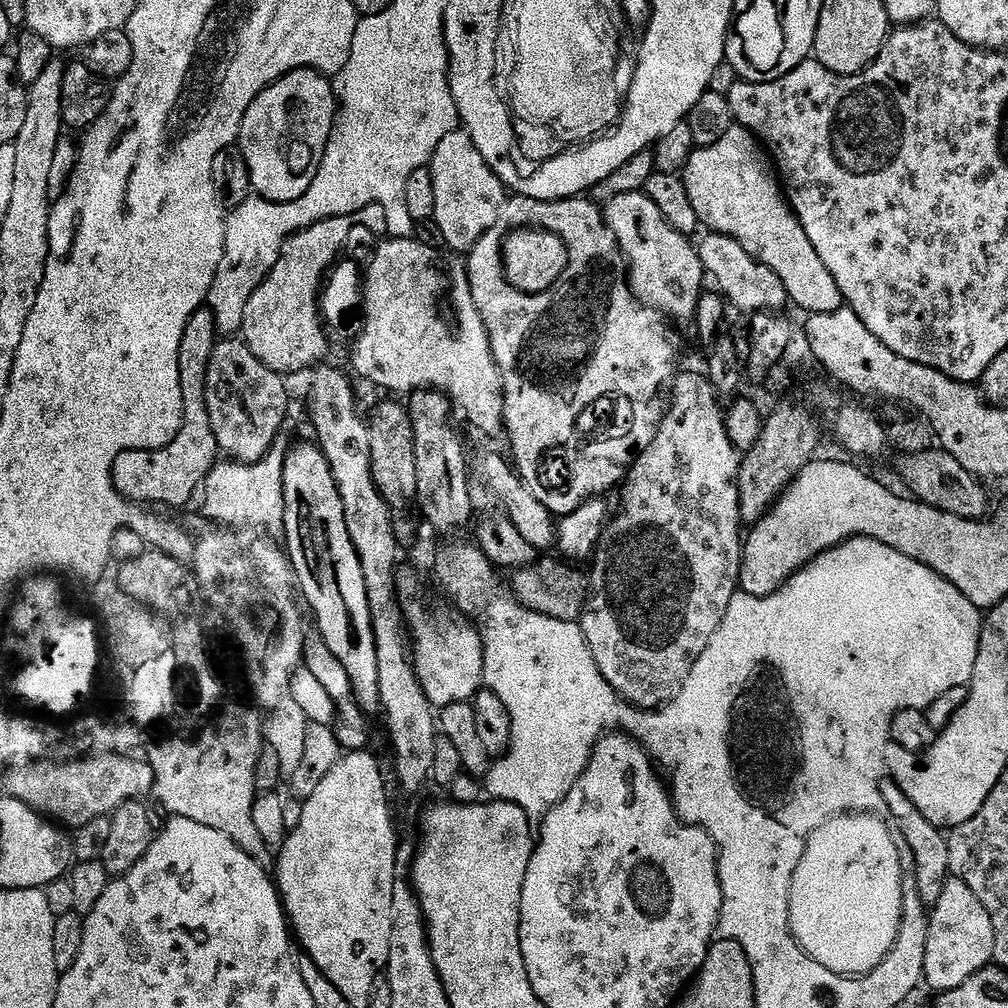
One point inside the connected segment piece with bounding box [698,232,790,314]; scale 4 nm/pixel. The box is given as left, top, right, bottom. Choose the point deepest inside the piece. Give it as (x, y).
(748, 284)

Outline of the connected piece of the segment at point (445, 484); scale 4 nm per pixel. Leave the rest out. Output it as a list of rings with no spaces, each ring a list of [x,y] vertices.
[[[421,390],[407,397],[408,417],[414,430],[414,458],[418,486],[415,503],[436,528],[464,528],[472,520],[472,496],[468,493],[470,462],[464,458],[464,444],[452,429],[454,409],[442,392]]]

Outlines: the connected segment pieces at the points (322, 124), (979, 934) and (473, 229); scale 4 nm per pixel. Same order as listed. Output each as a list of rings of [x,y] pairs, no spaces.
[[[299,68],[278,78],[266,90],[262,90],[262,94],[254,98],[254,102],[250,102],[250,110],[246,110],[242,118],[238,147],[245,158],[255,195],[273,200],[275,204],[285,204],[302,198],[302,194],[310,190],[326,154],[328,139],[336,121],[337,107],[333,81],[313,68]]]
[[[949,879],[938,902],[931,905],[927,926],[923,983],[929,984],[933,993],[954,990],[962,986],[966,978],[978,974],[993,963],[994,922],[990,914],[986,914],[986,906],[978,902],[978,894],[974,894],[966,882]]]
[[[463,130],[446,134],[446,138],[438,142],[432,152],[430,171],[434,178],[434,225],[453,253],[467,254],[480,241],[482,234],[500,220],[506,185],[490,166],[486,166],[486,158],[478,154],[478,146],[474,146]]]

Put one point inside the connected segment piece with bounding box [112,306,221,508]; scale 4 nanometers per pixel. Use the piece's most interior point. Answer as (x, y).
(171, 475)

